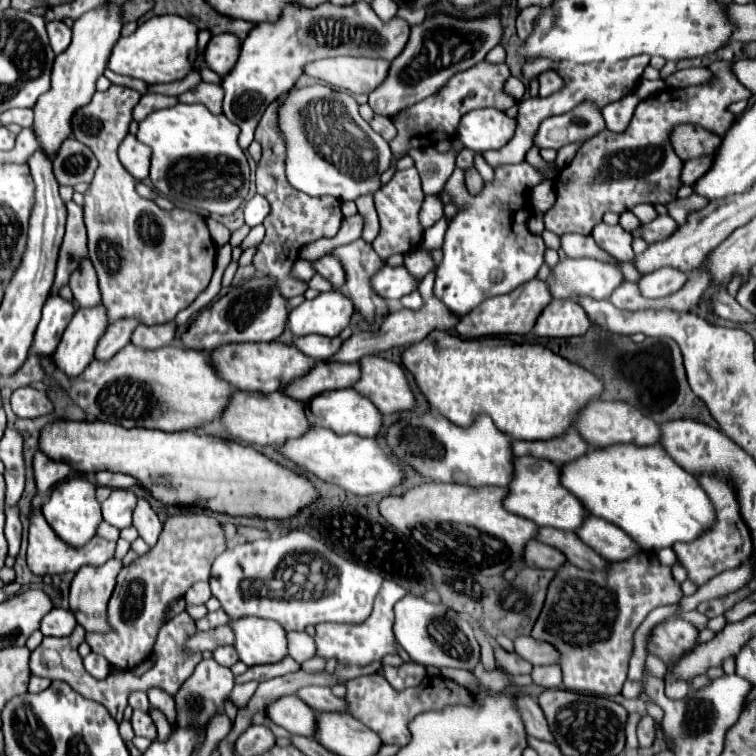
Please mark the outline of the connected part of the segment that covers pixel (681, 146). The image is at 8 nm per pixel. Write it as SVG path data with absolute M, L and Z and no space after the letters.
M676 126L676 134L672 136L672 146L676 146L676 154L680 160L694 160L704 156L714 156L720 148L722 138L716 134L708 134L708 130L700 130L696 126Z

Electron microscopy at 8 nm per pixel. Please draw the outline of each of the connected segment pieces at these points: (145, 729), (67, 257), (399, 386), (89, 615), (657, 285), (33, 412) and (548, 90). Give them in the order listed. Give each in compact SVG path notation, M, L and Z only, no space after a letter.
M134 710L130 722L132 722L132 728L134 728L134 734L136 734L136 736L146 736L146 738L150 738L150 740L156 738L156 726L154 726L152 718L150 718L146 712Z
M74 202L66 204L68 208L68 222L66 222L66 234L60 246L58 256L58 268L56 268L56 280L52 286L52 294L58 294L62 286L70 282L72 272L76 272L84 258L88 258L86 248L86 228L82 220L82 208Z
M371 355L371 360L360 360L361 378L358 390L370 398L382 414L414 412L418 402L402 366L392 360Z
M112 558L108 560L106 564L102 566L82 566L72 584L70 584L70 612L74 614L76 622L80 626L86 628L86 632L106 632L108 630L108 624L106 624L106 604L112 596L112 590L116 586L116 576L120 574L120 570L124 568L122 560L118 558Z
M654 270L652 274L644 274L640 278L638 288L644 298L666 298L678 292L686 280L688 276L680 274L680 270Z
M30 386L14 390L10 398L10 406L18 418L38 418L52 412L50 398L44 392L34 390Z
M546 70L538 76L538 82L540 82L540 96L546 98L550 94L556 94L564 88L564 80L562 76L556 72L556 70Z

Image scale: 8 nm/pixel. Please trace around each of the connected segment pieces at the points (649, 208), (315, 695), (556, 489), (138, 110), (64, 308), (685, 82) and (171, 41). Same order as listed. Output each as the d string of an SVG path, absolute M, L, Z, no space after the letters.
M636 204L632 210L630 210L640 222L650 222L650 218L656 218L656 210L652 204Z
M306 686L298 690L298 696L318 712L348 712L346 698L334 696L328 686Z
M530 456L514 458L514 480L510 484L510 494L504 500L504 508L536 522L538 526L550 526L566 532L576 532L590 516L590 512L582 506L582 502L562 486L560 468L548 460Z
M144 94L140 98L140 102L136 104L132 116L136 122L142 122L150 112L154 110L160 110L160 108L170 108L178 104L178 98L172 98L172 96L160 96L160 94Z
M48 296L42 308L42 320L36 328L34 342L30 346L30 354L50 356L56 350L72 316L74 316L74 306L70 302L66 302L62 296Z
M688 68L688 70L678 70L672 76L666 78L666 84L672 88L682 88L682 86L692 86L692 84L702 84L712 78L712 72L708 68Z
M172 14L154 16L138 26L138 30L130 36L120 36L112 48L108 68L116 74L140 78L146 84L166 84L184 78L196 56L196 36L198 30L186 18L178 18Z

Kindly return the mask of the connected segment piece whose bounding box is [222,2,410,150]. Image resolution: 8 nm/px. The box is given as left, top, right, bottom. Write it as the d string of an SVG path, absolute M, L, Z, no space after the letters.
M326 2L320 10L300 10L298 6L292 6L280 22L258 24L242 42L236 66L222 78L224 116L240 126L240 148L246 150L250 146L254 130L268 104L294 88L294 82L304 72L306 64L344 54L394 60L406 46L408 36L410 28L402 18L394 18L386 24L366 2L356 2L348 8L338 8Z

